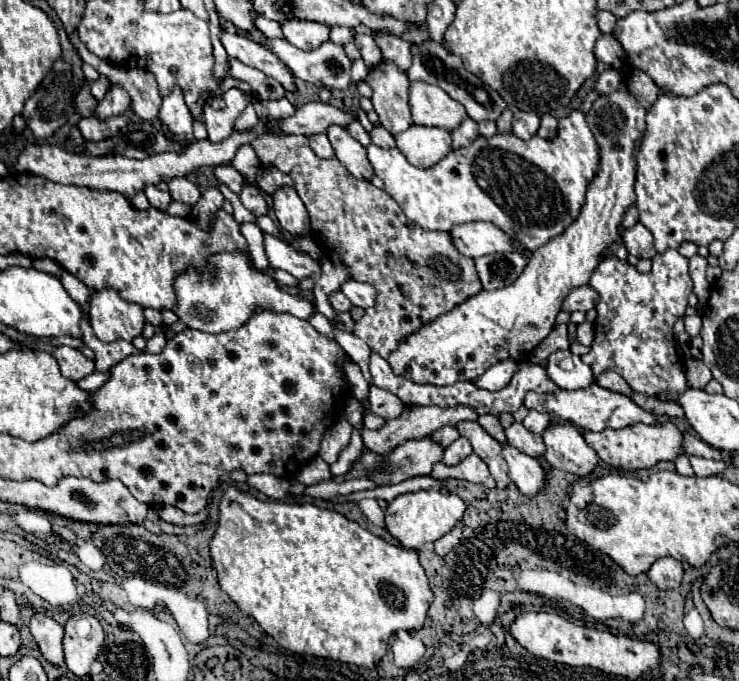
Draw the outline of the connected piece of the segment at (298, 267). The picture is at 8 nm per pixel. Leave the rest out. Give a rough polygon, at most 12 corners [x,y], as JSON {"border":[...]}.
{"border":[[264,233],[270,269],[296,279],[314,277],[320,263]]}

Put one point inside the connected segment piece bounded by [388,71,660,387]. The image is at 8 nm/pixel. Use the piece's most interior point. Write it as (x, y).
(510, 322)

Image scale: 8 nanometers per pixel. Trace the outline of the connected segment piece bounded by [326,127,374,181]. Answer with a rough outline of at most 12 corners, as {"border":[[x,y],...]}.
{"border":[[342,127],[326,135],[336,159],[354,179],[370,181],[366,149]]}

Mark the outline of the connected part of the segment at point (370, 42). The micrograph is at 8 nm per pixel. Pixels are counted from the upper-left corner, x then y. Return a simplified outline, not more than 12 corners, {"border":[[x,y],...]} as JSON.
{"border":[[354,35],[366,67],[376,67],[382,61],[374,37]]}

